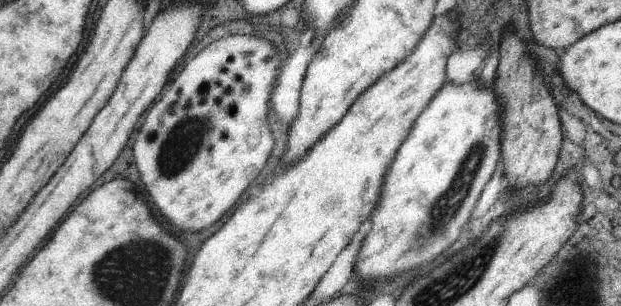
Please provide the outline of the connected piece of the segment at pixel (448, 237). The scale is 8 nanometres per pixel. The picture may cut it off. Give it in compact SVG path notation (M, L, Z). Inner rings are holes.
M476 77L461 86L446 84L417 118L412 133L405 138L405 146L397 150L397 158L385 172L381 198L370 214L371 229L353 262L353 278L359 282L360 290L377 289L377 284L393 282L405 272L427 268L459 238L481 190L489 182L493 170L499 168L501 160L503 122L499 114L503 108L493 86L495 79L489 84L481 84Z

